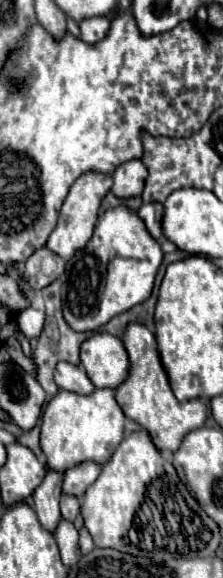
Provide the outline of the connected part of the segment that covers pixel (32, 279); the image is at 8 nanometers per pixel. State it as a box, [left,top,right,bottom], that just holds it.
[24,246,64,290]

